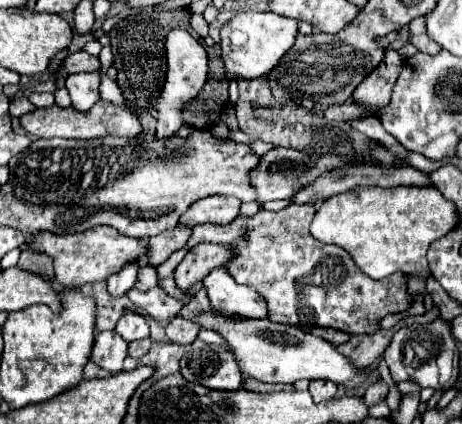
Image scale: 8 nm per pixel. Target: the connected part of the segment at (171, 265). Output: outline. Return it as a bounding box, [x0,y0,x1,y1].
[158,246,189,303]

